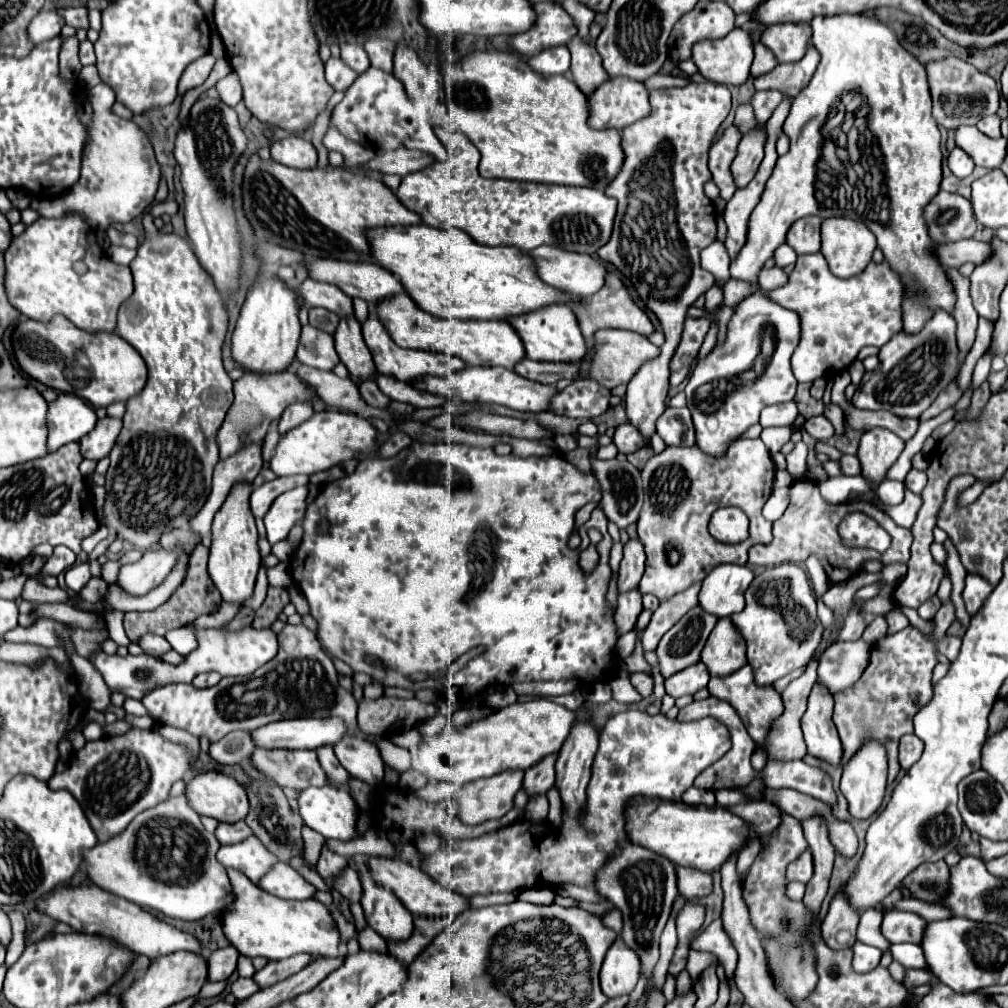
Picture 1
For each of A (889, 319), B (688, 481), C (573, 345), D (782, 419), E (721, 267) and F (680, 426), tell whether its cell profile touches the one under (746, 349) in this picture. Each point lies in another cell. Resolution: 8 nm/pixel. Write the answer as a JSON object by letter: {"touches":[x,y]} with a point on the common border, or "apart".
{"A":{"touches":[787,309]},"B":{"touches":[716,455]},"C":"apart","D":{"touches":[772,405]},"E":"apart","F":{"touches":[693,423]}}

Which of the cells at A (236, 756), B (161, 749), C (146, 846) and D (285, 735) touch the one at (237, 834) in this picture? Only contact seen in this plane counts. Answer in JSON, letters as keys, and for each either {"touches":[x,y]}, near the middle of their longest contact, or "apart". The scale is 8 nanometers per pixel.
{"A":"apart","B":"apart","C":{"touches":[217,838]},"D":"apart"}

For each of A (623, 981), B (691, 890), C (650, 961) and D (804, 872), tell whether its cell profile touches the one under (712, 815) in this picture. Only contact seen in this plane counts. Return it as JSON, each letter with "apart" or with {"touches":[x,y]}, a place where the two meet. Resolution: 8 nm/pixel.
{"A":"apart","B":{"touches":[693,867]},"C":{"touches":[652,851]},"D":"apart"}

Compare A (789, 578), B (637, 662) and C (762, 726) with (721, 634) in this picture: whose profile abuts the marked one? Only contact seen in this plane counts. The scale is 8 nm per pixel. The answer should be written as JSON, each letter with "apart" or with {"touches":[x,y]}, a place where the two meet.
{"A":{"touches":[742,636]},"B":"apart","C":{"touches":[730,673]}}

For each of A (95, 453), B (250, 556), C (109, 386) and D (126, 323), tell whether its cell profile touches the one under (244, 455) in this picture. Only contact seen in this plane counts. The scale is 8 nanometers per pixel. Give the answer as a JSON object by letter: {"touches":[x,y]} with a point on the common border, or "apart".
{"A":"apart","B":{"touches":[224,503]},"C":"apart","D":{"touches":[206,497]}}

